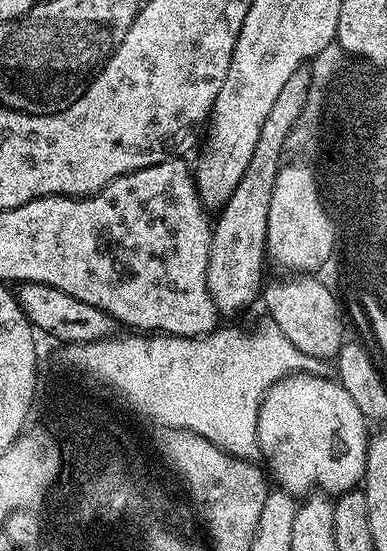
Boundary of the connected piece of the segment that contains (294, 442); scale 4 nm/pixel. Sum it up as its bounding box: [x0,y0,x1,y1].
[257,372,371,499]

